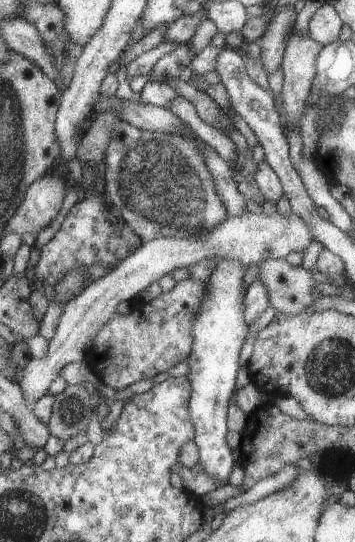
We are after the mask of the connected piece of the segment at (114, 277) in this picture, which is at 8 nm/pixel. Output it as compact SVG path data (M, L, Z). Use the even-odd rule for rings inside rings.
M273 212L267 216L249 213L239 217L227 216L227 219L223 219L219 225L215 225L209 233L201 237L164 237L142 242L141 247L135 253L127 255L115 269L87 284L73 299L67 301L59 316L55 335L48 341L45 355L41 359L29 359L21 371L23 377L17 384L25 403L31 407L42 395L47 394L47 388L63 365L87 360L91 341L101 331L103 323L111 319L115 307L121 301L131 300L136 293L157 282L161 276L169 274L173 269L187 268L203 259L217 257L241 261L241 265L245 267L261 260L284 258L291 251L303 253L312 241L315 239L309 235L307 225L295 213Z

